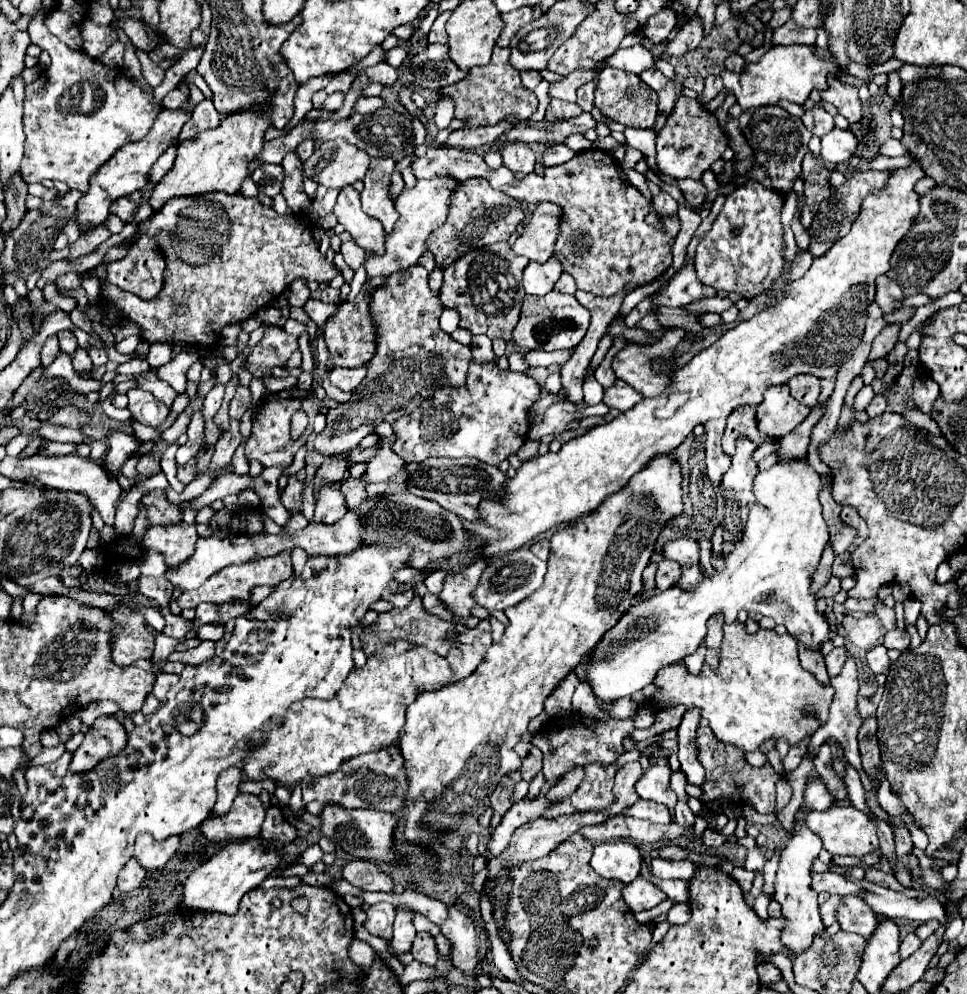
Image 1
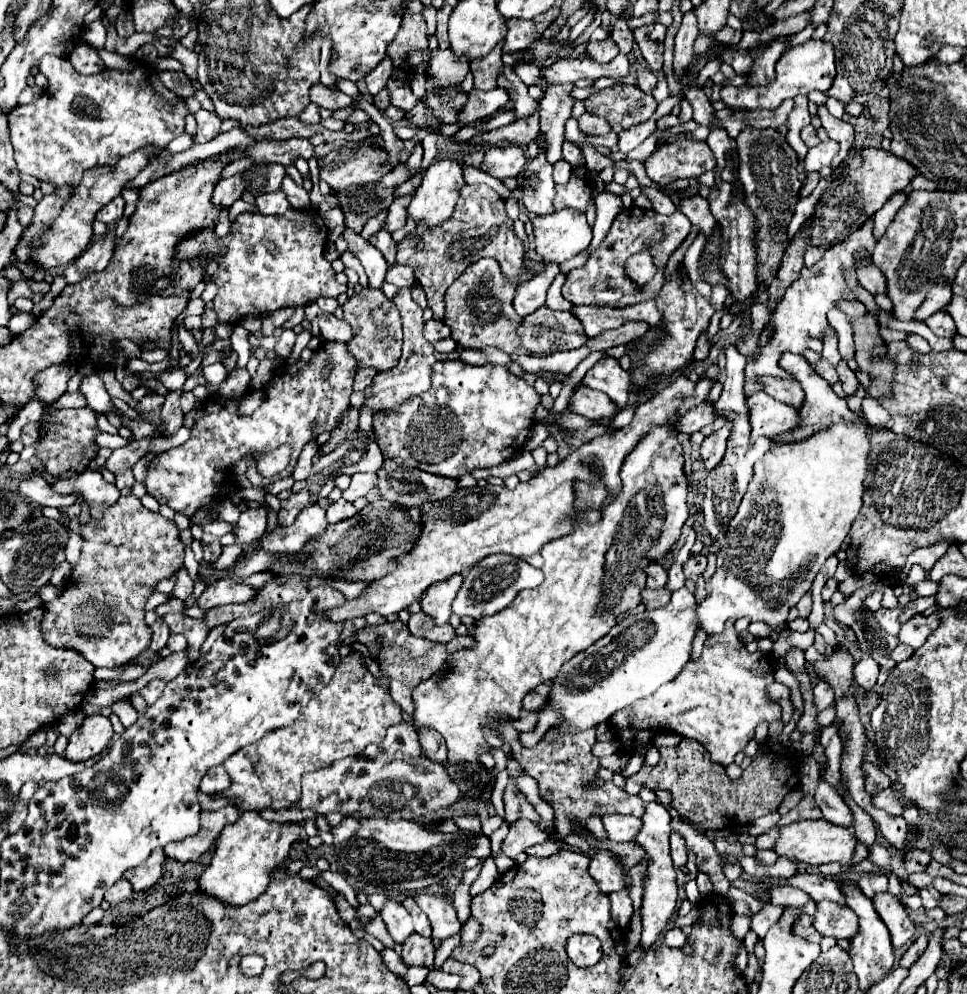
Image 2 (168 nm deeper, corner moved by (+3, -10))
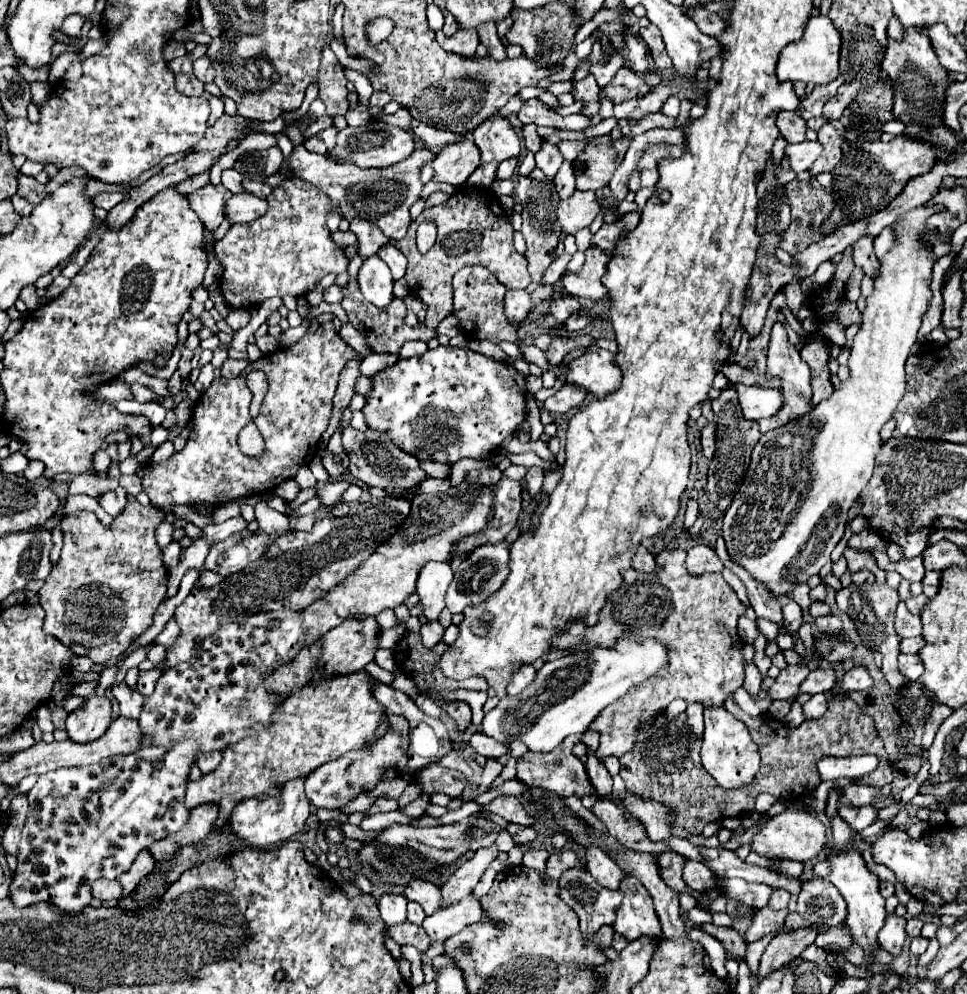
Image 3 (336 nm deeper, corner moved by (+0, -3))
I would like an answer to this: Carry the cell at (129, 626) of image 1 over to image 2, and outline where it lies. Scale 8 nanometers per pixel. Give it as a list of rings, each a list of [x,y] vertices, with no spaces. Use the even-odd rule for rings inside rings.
[[[128,494],[128,496],[122,496],[114,506],[110,506],[110,510],[106,510],[106,514],[104,514],[102,520],[94,520],[94,518],[92,518],[90,526],[82,526],[82,536],[84,536],[84,546],[82,546],[80,562],[72,568],[70,580],[68,580],[66,588],[62,590],[62,594],[60,594],[54,602],[50,602],[50,604],[44,606],[42,632],[44,632],[46,642],[50,642],[52,646],[58,646],[58,648],[60,648],[60,646],[70,646],[70,648],[82,652],[82,656],[84,656],[86,660],[90,660],[96,668],[116,668],[116,666],[122,666],[122,664],[126,664],[128,660],[136,658],[142,650],[146,650],[146,648],[150,646],[152,630],[150,630],[150,626],[144,622],[144,604],[146,604],[146,598],[150,596],[152,588],[154,588],[160,580],[170,578],[172,572],[182,566],[182,560],[184,560],[184,544],[182,544],[182,540],[180,540],[180,528],[176,526],[174,520],[164,518],[160,512],[152,512],[152,510],[144,508],[142,502],[140,502],[136,496]]]

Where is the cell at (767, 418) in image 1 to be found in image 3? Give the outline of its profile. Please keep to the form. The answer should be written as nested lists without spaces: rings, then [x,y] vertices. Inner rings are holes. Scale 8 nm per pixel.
[[[733,385],[733,389],[739,395],[739,405],[745,415],[745,419],[757,421],[763,417],[773,417],[777,409],[781,409],[781,391],[779,389],[767,389],[759,385]]]

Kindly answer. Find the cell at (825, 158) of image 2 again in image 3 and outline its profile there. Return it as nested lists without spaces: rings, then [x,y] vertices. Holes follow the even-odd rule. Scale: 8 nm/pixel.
[[[801,141],[785,147],[785,157],[795,173],[807,171],[811,163],[817,159],[817,155],[821,155],[821,145],[817,141]]]

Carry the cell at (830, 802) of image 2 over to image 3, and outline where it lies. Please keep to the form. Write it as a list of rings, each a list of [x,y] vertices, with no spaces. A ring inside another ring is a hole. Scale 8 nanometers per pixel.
[[[869,805],[869,807],[841,807],[839,815],[857,833],[877,821],[877,809],[873,805]]]

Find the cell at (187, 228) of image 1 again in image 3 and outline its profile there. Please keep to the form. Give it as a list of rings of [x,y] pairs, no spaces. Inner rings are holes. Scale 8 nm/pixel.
[[[285,179],[279,187],[273,189],[271,195],[267,195],[267,205],[269,207],[263,217],[251,223],[231,225],[227,235],[215,243],[215,257],[221,261],[225,269],[221,293],[233,309],[255,307],[271,297],[307,295],[315,287],[315,283],[323,279],[327,273],[339,275],[347,271],[347,265],[349,265],[349,259],[345,257],[343,247],[339,247],[331,239],[331,231],[325,225],[325,215],[331,209],[329,197],[317,191],[317,187],[313,187],[311,183],[301,183],[301,179]]]

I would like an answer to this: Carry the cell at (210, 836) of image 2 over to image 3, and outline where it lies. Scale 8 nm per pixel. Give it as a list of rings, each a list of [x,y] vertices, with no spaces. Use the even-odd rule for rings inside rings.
[[[365,671],[331,679],[321,677],[317,683],[313,681],[303,691],[285,699],[267,727],[249,729],[243,741],[233,743],[233,747],[225,747],[223,759],[215,771],[201,775],[199,781],[187,781],[185,807],[193,809],[189,813],[189,821],[175,837],[153,843],[149,847],[151,857],[155,861],[169,859],[181,845],[205,839],[213,829],[215,817],[215,829],[221,829],[229,821],[233,807],[245,797],[259,793],[279,795],[279,785],[287,779],[305,777],[319,765],[333,761],[351,749],[361,749],[365,739],[375,733],[375,727],[383,721],[383,717],[385,709],[375,701],[371,681]],[[203,803],[215,803],[219,807],[219,815],[215,805]]]

